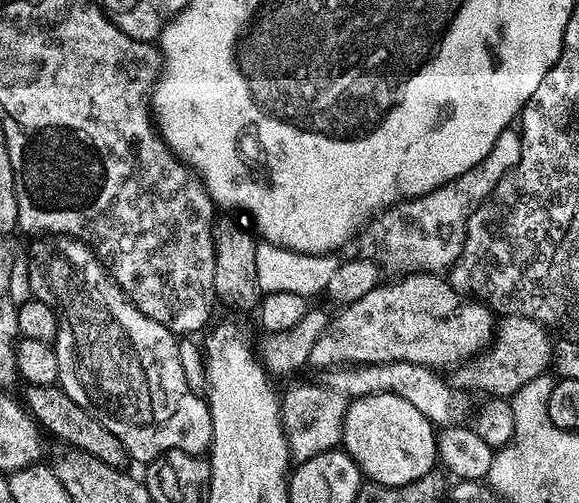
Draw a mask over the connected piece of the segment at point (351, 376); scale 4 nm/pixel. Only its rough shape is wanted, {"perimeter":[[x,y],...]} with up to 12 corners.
{"perimeter":[[396,362],[329,373],[349,398],[398,394],[433,426],[460,400],[439,371]]}

